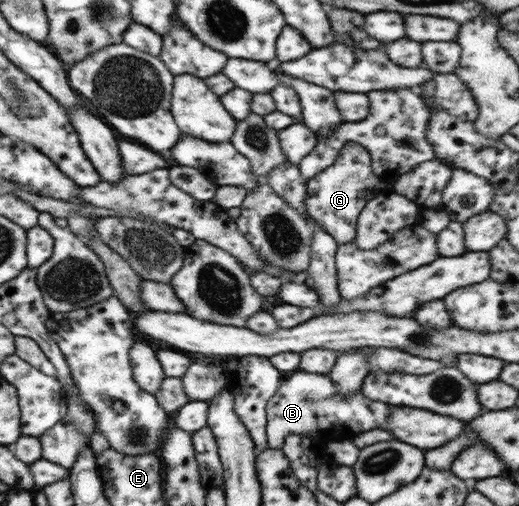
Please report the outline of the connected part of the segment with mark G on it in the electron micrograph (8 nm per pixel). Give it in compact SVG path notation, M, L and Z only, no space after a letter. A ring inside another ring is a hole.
M347 142L335 162L306 181L308 195L305 199L307 217L316 220L339 245L356 237L358 216L363 207L386 188L386 181L372 171L370 154L355 142Z

